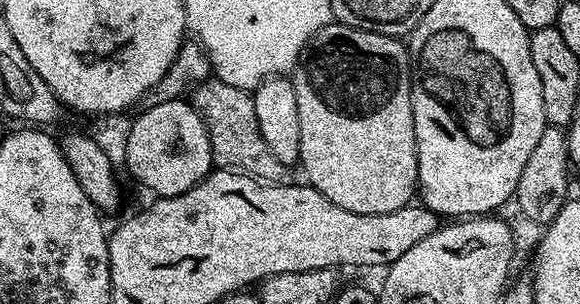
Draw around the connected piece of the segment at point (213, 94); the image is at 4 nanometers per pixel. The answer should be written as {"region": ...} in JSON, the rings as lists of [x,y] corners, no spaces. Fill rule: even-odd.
{"region":[[[208,78],[193,88],[193,103],[199,112],[199,117],[205,122],[209,142],[211,143],[211,162],[223,170],[238,170],[245,176],[251,176],[254,180],[262,180],[264,184],[289,184],[293,176],[290,176],[288,165],[276,158],[269,146],[265,146],[265,138],[261,138],[261,126],[257,126],[257,110],[255,109],[255,97],[251,92],[241,90],[237,86],[229,86],[229,82],[221,82],[214,78]]]}

